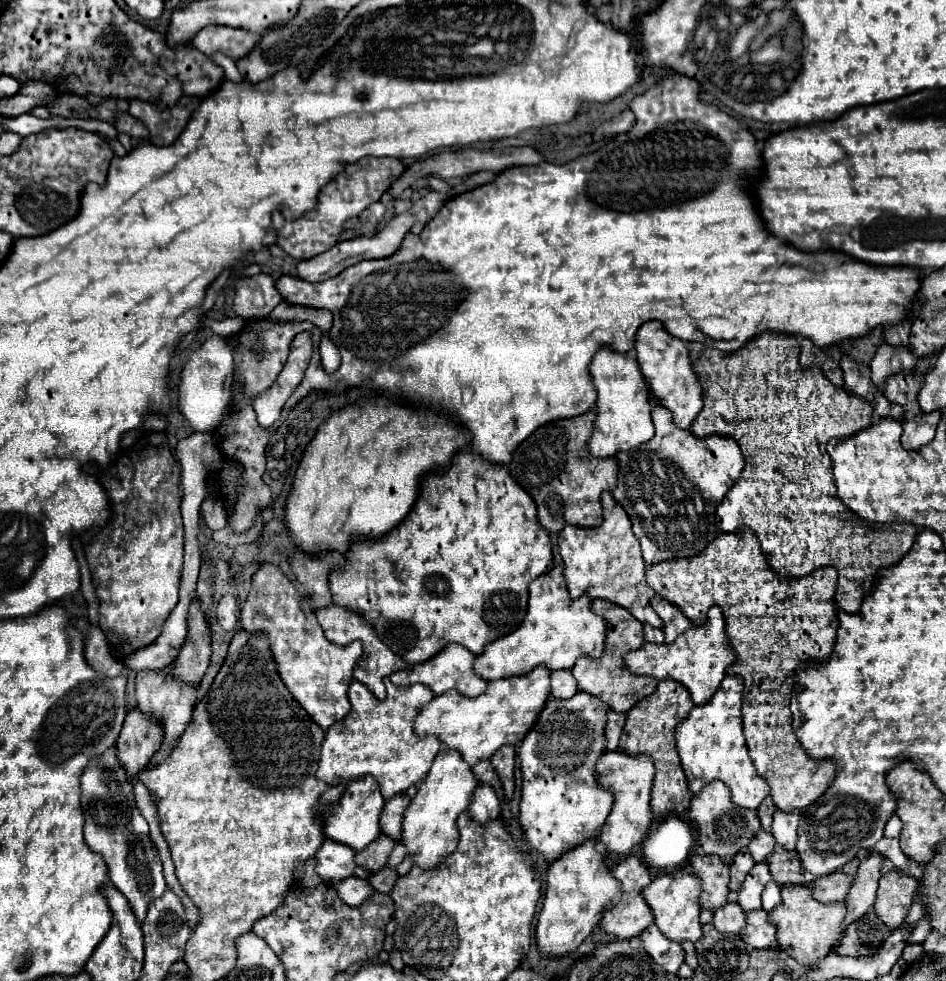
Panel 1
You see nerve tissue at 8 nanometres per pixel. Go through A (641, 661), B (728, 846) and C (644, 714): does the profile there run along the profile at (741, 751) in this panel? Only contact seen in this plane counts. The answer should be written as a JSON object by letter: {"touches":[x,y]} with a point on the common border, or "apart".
{"A":{"touches":[714,693]},"B":{"touches":[730,794]},"C":{"touches":[679,754]}}

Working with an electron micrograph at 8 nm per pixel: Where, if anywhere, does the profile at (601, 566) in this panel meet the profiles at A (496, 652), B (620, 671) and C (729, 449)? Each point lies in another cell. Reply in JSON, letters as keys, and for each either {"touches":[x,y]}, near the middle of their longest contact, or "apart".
{"A":{"touches":[568,589]},"B":{"touches":[620,605]},"C":{"touches":[631,526]}}

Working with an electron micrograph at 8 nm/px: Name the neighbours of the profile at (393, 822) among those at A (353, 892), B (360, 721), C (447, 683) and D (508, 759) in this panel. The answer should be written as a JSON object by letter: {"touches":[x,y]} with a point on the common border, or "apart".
{"A":"apart","B":{"touches":[395,794]},"C":"apart","D":"apart"}

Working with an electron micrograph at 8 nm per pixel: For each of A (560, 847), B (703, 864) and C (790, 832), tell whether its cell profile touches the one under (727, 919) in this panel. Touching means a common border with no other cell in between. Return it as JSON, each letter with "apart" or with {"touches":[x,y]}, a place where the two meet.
{"A":"apart","B":{"touches":[722,905]},"C":"apart"}

